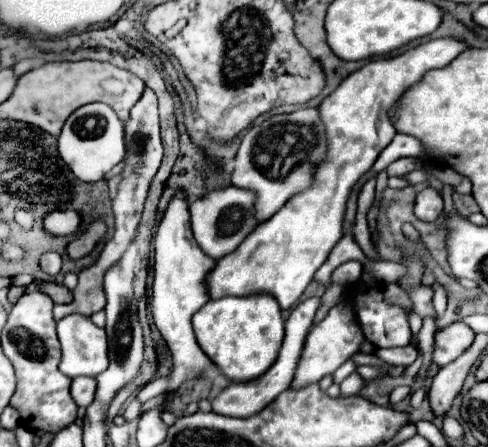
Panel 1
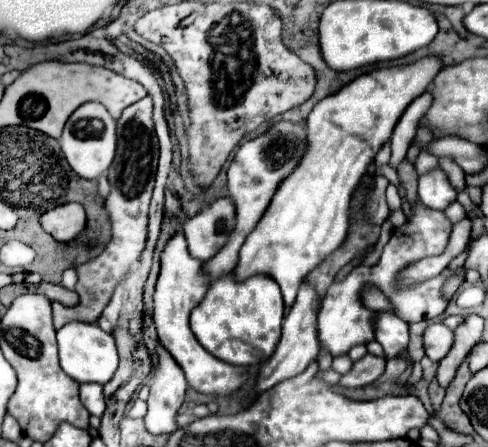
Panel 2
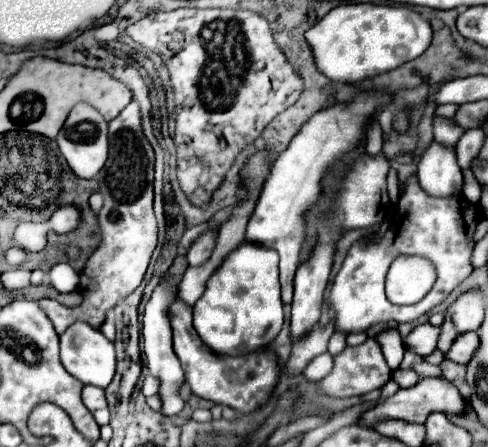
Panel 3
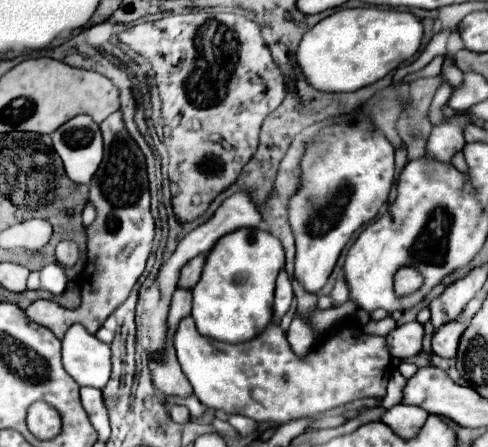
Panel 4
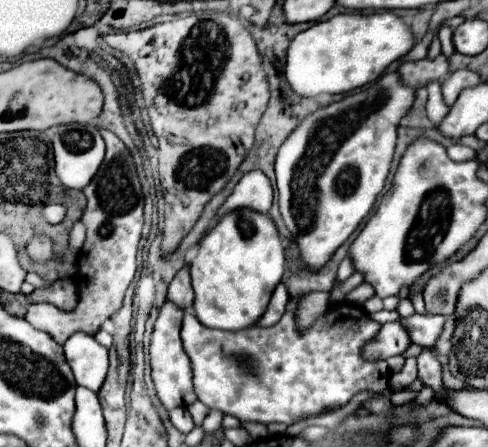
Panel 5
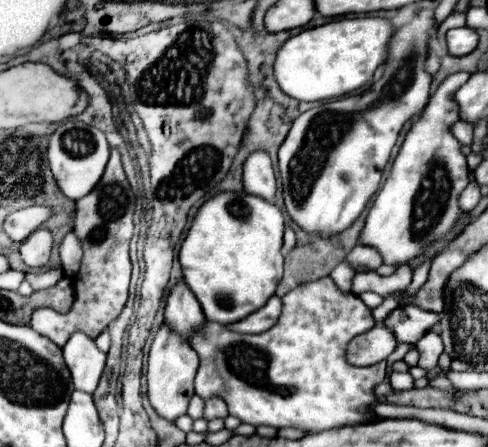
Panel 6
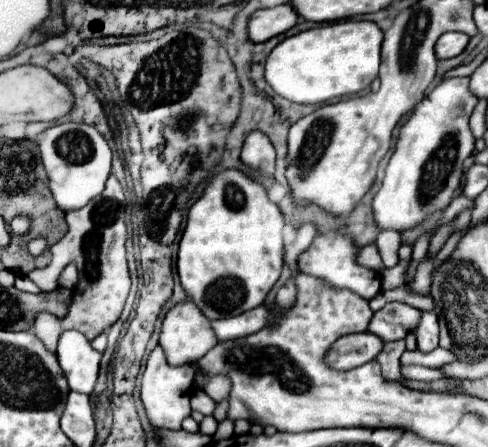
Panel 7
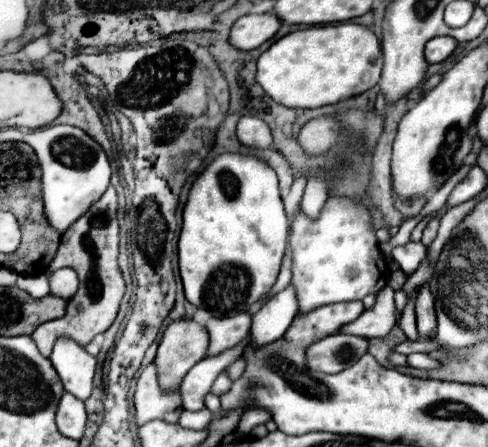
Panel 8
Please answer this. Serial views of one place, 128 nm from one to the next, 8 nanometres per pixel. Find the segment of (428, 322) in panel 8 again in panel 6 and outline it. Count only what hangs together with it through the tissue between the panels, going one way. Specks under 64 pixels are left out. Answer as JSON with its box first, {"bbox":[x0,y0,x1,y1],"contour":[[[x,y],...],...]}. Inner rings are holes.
{"bbox":[416,330,444,372],"contour":[[[432,330],[432,332],[428,332],[428,336],[424,336],[424,338],[416,344],[416,350],[420,352],[420,362],[418,362],[418,366],[424,368],[426,372],[432,372],[432,370],[438,366],[440,354],[444,352],[442,338]]]}

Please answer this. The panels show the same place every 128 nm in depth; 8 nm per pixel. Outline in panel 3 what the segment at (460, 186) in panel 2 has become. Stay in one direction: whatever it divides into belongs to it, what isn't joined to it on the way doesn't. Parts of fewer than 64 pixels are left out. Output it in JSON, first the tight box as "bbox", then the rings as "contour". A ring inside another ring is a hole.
{"bbox":[434,118,466,148],"contour":[[[434,118],[434,140],[444,146],[456,148],[464,132],[466,130],[460,130],[460,126],[454,126],[452,122],[448,122],[448,118]]]}

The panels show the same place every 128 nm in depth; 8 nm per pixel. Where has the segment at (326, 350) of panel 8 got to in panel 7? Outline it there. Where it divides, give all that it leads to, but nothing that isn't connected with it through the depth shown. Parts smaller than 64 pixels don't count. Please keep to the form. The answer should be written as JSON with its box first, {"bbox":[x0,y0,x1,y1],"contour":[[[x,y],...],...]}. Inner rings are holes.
{"bbox":[326,332,384,370],"contour":[[[372,332],[348,334],[334,342],[326,356],[326,362],[330,368],[336,370],[352,370],[374,360],[382,352],[382,348],[384,348],[382,338]]]}

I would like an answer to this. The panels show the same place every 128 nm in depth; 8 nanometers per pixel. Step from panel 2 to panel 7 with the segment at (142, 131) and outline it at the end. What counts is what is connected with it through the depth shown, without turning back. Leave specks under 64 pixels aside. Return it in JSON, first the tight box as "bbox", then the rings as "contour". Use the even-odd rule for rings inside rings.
{"bbox":[28,174,130,352],"contour":[[[112,174],[106,182],[106,188],[100,196],[92,198],[84,208],[72,210],[66,214],[68,222],[68,234],[50,248],[52,262],[42,269],[34,269],[28,272],[30,278],[42,292],[55,289],[55,279],[58,279],[58,266],[66,266],[68,262],[76,262],[80,280],[76,284],[70,312],[64,318],[56,318],[54,314],[40,312],[34,320],[34,334],[44,342],[44,346],[54,352],[58,346],[58,338],[64,330],[78,330],[88,340],[94,340],[98,334],[104,332],[104,328],[112,326],[124,308],[124,302],[130,292],[130,272],[126,262],[126,196]]]}

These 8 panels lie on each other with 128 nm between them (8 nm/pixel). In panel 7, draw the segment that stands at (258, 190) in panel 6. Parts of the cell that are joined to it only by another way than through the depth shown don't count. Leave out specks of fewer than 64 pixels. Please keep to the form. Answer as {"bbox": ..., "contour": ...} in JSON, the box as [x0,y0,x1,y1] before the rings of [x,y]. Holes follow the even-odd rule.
{"bbox":[242,132,274,176],"contour":[[[252,132],[242,148],[242,162],[262,176],[274,176],[274,148],[272,142],[262,132]]]}

